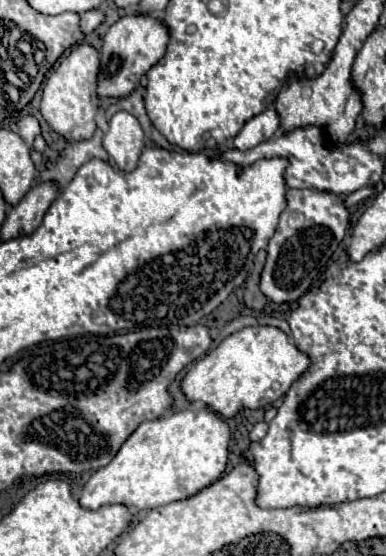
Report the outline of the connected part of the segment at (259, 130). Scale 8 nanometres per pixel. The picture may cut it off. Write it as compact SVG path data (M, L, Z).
M274 107L262 111L260 115L252 117L236 135L234 145L236 149L252 149L254 145L268 141L280 129L280 117Z

